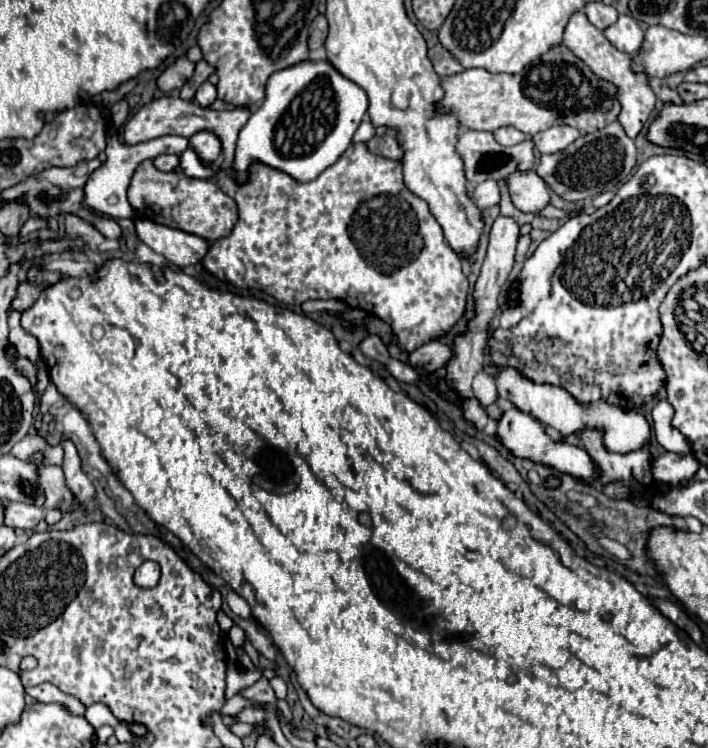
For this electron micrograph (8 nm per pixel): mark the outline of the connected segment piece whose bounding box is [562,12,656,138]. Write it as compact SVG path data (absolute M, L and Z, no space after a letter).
M576 12L564 32L564 46L568 46L582 62L586 62L586 66L602 80L614 84L618 88L618 102L622 106L620 114L618 114L618 122L622 124L622 128L626 130L626 134L630 138L636 138L642 128L646 126L646 122L652 118L654 114L654 106L656 106L656 94L648 84L648 76L644 72L634 72L632 70L632 54L614 50L614 46L610 46L610 40L604 36L602 30L598 30L594 24L588 22L584 12Z

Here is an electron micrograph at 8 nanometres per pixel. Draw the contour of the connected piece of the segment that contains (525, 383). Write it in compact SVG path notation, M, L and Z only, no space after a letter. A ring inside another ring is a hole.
M486 364L484 372L496 382L500 398L512 402L524 414L530 414L536 420L540 420L544 426L556 430L562 438L574 440L578 430L586 430L586 428L590 430L590 426L594 426L594 430L604 432L604 446L610 452L628 454L630 450L642 450L642 446L650 446L650 424L636 410L622 410L620 406L612 406L602 400L592 402L592 404L582 404L568 390L564 390L560 386L552 386L552 384L530 382L516 368Z

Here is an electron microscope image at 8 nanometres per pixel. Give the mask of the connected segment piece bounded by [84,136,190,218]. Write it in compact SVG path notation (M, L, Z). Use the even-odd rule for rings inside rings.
M108 136L108 146L106 146L106 162L94 170L86 182L86 196L84 196L84 202L86 206L90 206L92 210L100 212L100 214L106 214L106 216L112 216L112 218L132 218L134 216L134 210L132 206L128 204L128 198L126 198L126 190L130 186L130 178L136 170L136 166L140 164L140 160L146 160L146 158L154 158L158 154L182 154L182 150L186 150L190 146L190 140L184 138L184 136L162 136L162 138L156 138L156 140L150 140L150 142L142 142L142 144L136 144L136 146L128 146L128 144L122 144L116 136Z

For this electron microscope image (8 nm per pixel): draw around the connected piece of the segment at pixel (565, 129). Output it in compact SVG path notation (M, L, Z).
M552 126L544 132L538 132L532 140L542 154L554 154L570 146L580 136L578 128L572 126Z

